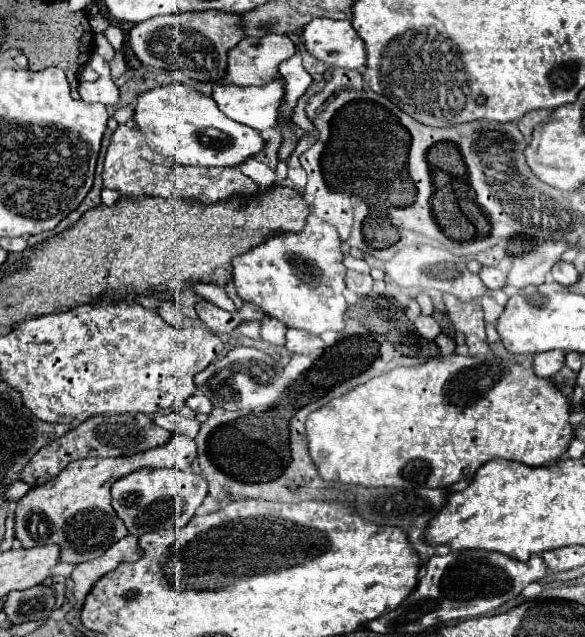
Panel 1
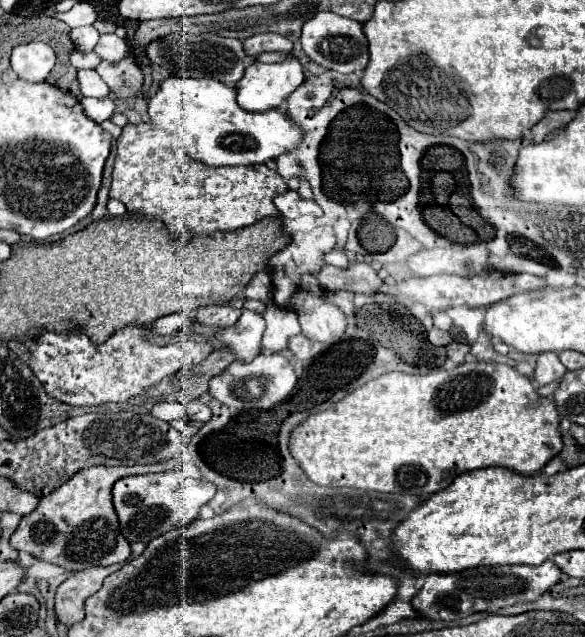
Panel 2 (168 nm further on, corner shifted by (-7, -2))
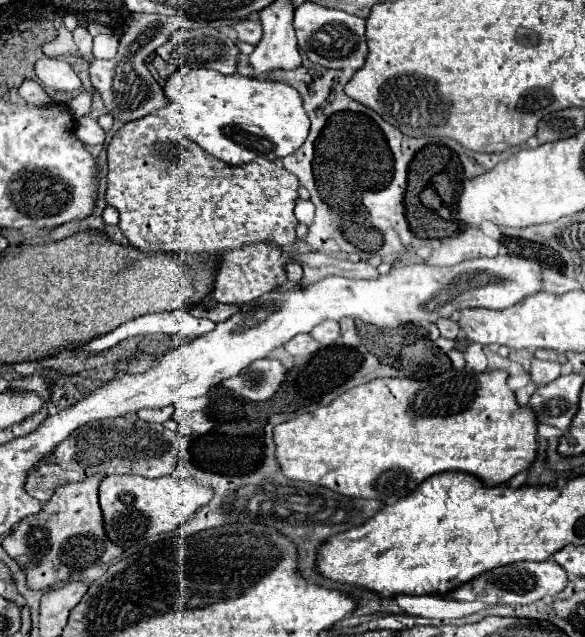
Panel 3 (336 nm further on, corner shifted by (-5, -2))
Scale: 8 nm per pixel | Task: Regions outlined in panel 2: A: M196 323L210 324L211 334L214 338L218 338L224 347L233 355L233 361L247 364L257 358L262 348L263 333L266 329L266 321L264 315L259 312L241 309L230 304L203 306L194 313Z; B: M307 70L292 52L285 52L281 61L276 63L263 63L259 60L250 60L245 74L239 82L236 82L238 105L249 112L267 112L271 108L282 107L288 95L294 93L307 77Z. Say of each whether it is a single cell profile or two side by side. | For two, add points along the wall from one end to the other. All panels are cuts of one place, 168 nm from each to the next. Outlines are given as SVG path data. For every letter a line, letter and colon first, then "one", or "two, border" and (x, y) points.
A: two, border (240, 311), (238, 317), (232, 323), (214, 329)
B: one

